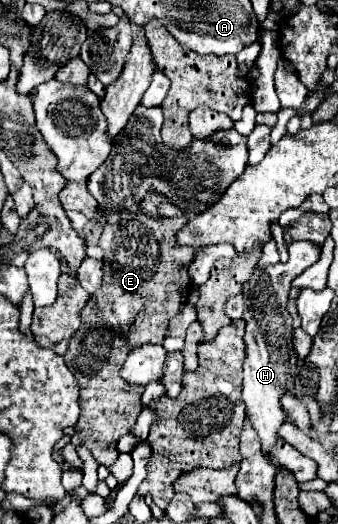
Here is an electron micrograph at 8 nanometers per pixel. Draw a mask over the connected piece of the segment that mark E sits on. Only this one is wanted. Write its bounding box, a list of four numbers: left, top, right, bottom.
[64,208,194,464]

